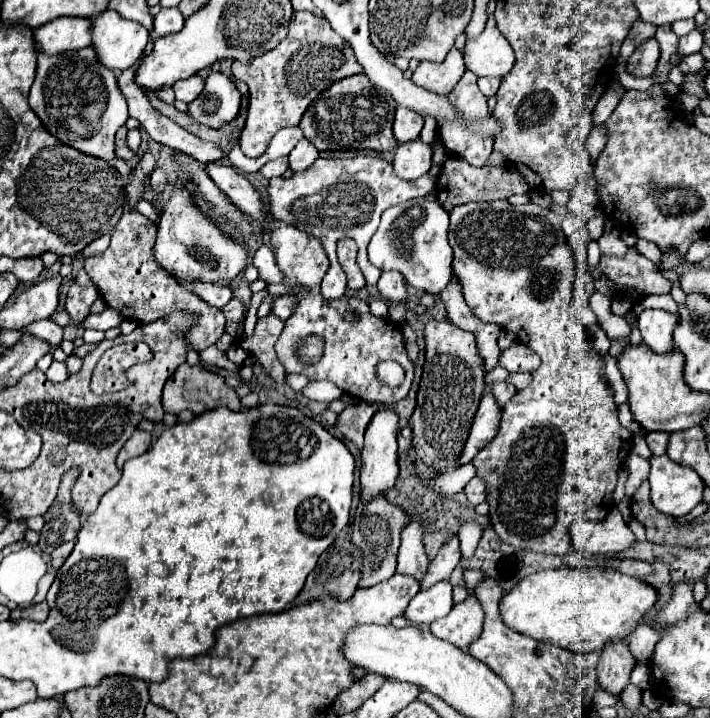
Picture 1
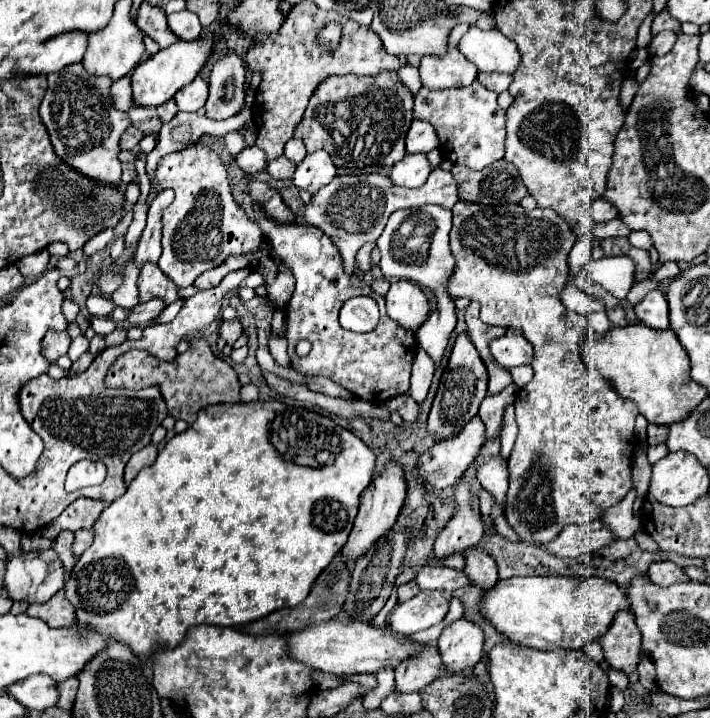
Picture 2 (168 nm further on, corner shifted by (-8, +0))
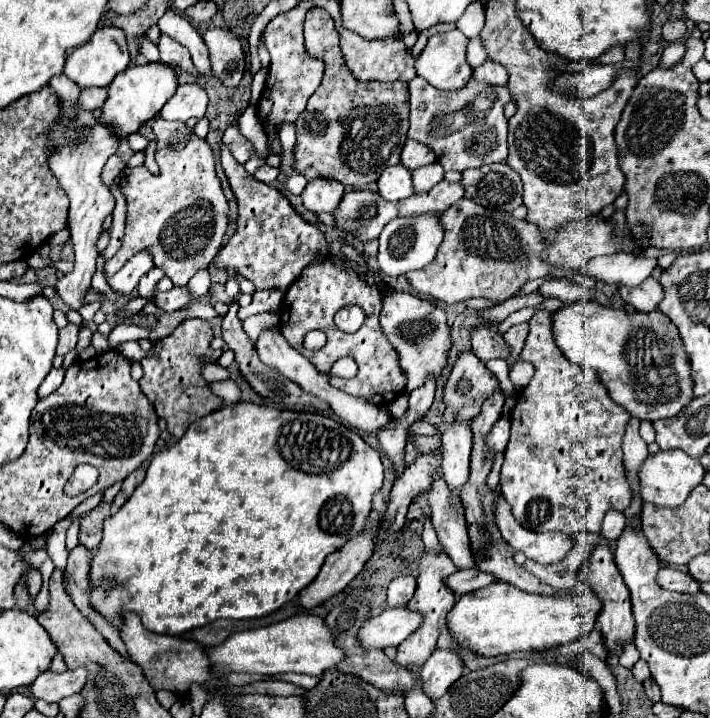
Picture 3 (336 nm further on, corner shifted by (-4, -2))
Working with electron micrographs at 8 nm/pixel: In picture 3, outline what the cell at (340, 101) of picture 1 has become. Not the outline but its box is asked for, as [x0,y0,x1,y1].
[294,7,408,189]

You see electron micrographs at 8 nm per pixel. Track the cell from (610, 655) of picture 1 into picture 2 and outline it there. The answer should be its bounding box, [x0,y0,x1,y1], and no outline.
[600,611,640,675]

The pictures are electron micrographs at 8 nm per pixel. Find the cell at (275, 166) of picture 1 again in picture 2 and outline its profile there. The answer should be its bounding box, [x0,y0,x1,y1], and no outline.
[266,155,296,179]

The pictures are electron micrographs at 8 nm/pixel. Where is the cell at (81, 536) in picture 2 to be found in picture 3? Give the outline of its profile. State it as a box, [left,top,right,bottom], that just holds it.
[80,503,112,551]

